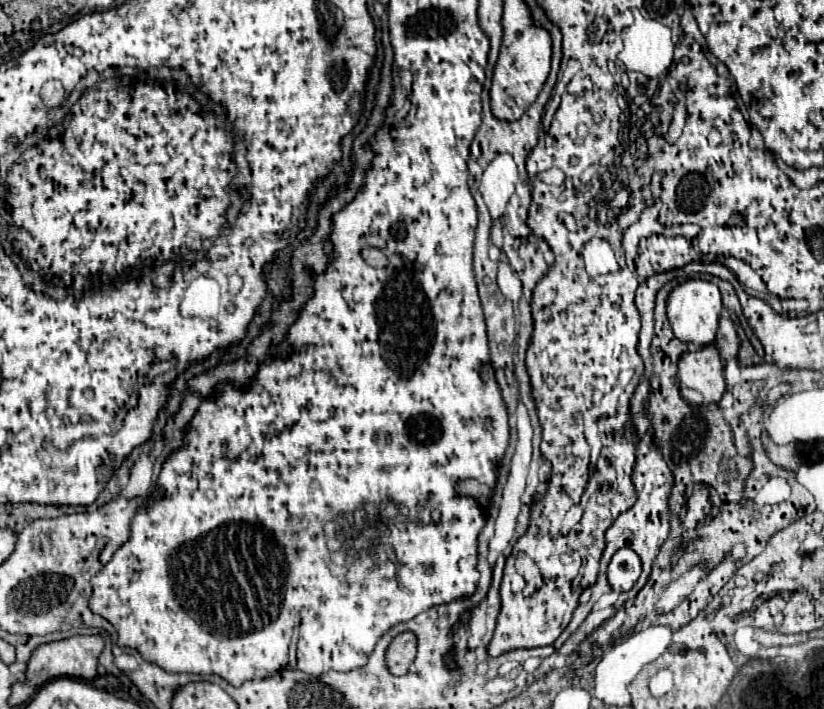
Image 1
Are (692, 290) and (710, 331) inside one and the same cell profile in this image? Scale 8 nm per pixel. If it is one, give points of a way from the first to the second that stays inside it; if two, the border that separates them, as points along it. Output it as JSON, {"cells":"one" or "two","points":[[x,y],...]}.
{"cells":"one","points":[[701,335]]}

